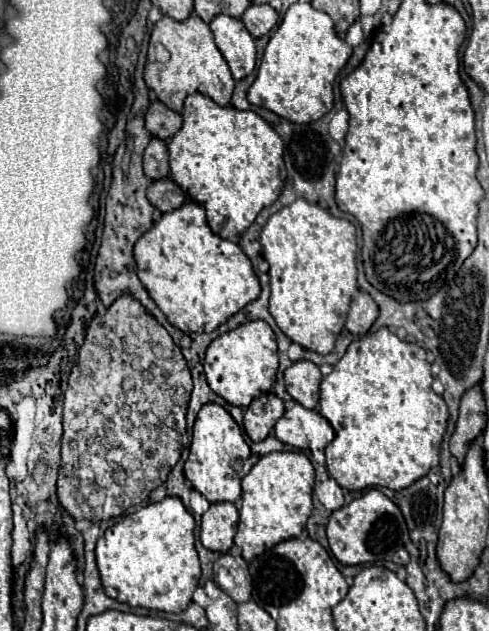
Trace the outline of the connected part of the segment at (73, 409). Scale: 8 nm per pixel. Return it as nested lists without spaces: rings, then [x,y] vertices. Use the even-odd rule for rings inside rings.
[[[129,293],[119,295],[103,313],[95,313],[87,331],[85,331],[85,341],[79,347],[79,357],[77,363],[71,369],[69,375],[69,383],[67,383],[67,391],[65,391],[65,405],[63,405],[63,439],[61,439],[61,467],[59,467],[59,479],[57,479],[57,499],[61,503],[61,507],[75,519],[87,519],[91,523],[95,521],[109,521],[113,517],[119,517],[125,513],[125,509],[129,507],[141,507],[149,501],[149,495],[167,481],[167,475],[171,473],[171,469],[175,467],[175,463],[179,461],[185,445],[189,443],[189,435],[187,435],[187,423],[185,423],[185,413],[187,413],[187,405],[189,405],[189,397],[191,397],[191,389],[193,389],[193,381],[191,381],[191,371],[187,367],[187,361],[181,353],[181,347],[173,343],[171,335],[167,333],[167,329],[139,303],[139,299],[135,299]]]

